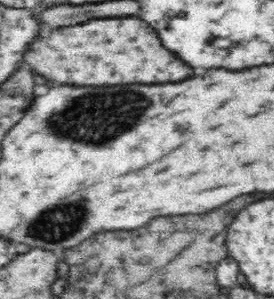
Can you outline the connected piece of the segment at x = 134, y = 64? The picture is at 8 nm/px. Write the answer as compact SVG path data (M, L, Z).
M112 18L112 20L90 20L86 24L78 26L68 26L68 28L58 28L50 32L48 36L38 36L26 50L24 62L32 66L32 70L48 80L70 84L70 86L108 86L108 84L160 84L168 80L184 80L192 76L192 68L172 56L162 44L156 32L148 28L148 24L140 18Z

